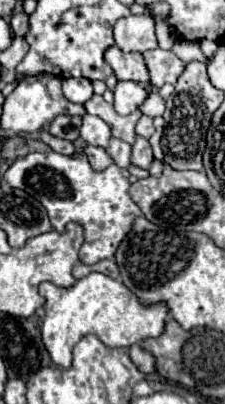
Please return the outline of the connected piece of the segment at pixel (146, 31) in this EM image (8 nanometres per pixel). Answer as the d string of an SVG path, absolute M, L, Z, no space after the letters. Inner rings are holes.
M127 16L119 18L113 26L115 44L123 52L145 52L157 48L155 22L151 16Z

